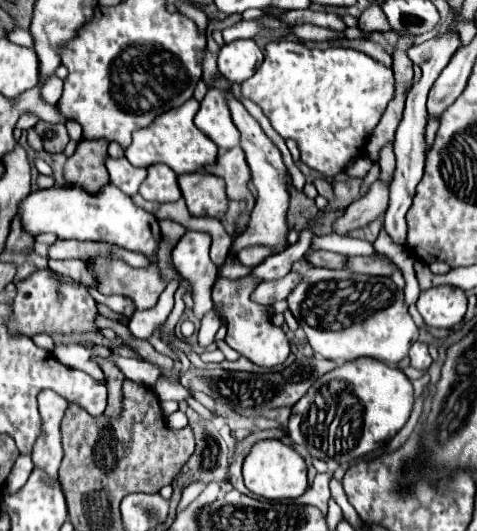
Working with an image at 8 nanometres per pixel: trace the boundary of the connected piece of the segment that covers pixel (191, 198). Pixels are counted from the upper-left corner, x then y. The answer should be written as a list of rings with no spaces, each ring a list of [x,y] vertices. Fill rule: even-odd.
[[[184,173],[178,177],[178,185],[192,215],[224,215],[228,197],[220,177],[210,173]]]

